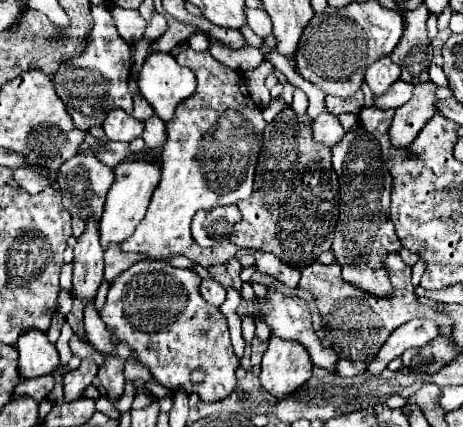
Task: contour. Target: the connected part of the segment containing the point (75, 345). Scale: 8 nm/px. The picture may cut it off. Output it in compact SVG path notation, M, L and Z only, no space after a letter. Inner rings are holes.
M76 334L70 338L70 350L72 350L72 354L74 356L78 356L80 360L92 360L92 362L96 362L100 368L104 366L104 356L100 354L100 352L96 352L90 344L86 344L86 342L82 342Z

